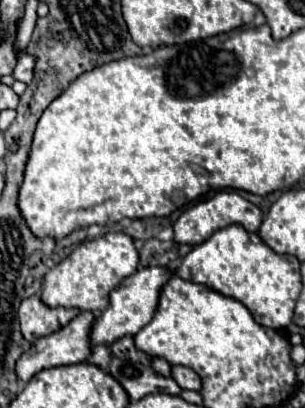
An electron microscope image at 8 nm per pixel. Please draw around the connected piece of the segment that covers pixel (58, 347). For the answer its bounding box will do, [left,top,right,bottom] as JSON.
[16,311,96,381]

